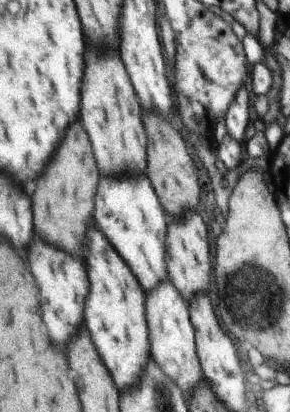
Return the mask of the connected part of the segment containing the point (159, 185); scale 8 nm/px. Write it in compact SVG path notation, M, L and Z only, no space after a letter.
M148 111L144 115L144 127L148 131L148 179L152 183L152 189L156 191L160 203L164 203L164 211L168 211L172 217L182 217L186 213L196 211L198 207L198 179L196 179L196 167L192 159L188 157L182 141L182 133L178 133L166 119L162 119L158 113Z

